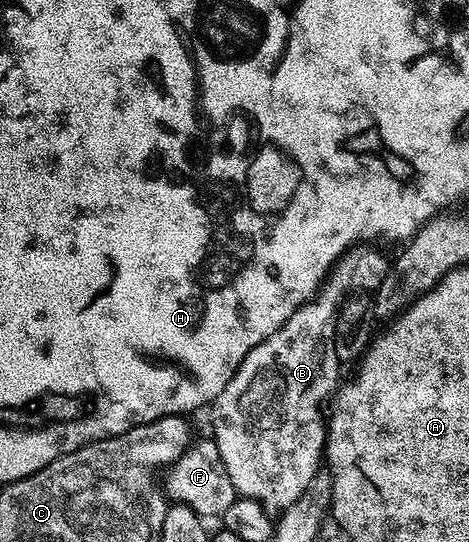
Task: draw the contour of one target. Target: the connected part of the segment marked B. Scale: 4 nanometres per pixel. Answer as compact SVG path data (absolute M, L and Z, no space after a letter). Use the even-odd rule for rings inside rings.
M354 245L339 256L314 295L298 307L272 337L260 341L260 345L250 350L228 385L224 385L214 402L209 404L210 423L214 426L212 438L220 449L220 461L224 461L224 469L228 469L235 492L254 499L265 511L280 513L288 509L288 505L308 489L308 481L312 481L323 462L327 420L322 402L326 398L327 402L340 386L340 364L334 348L334 318L343 298L350 294L355 284L362 289L376 289L390 271L391 260L366 246L370 245Z

